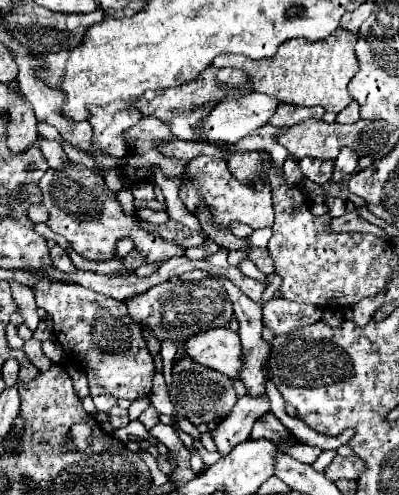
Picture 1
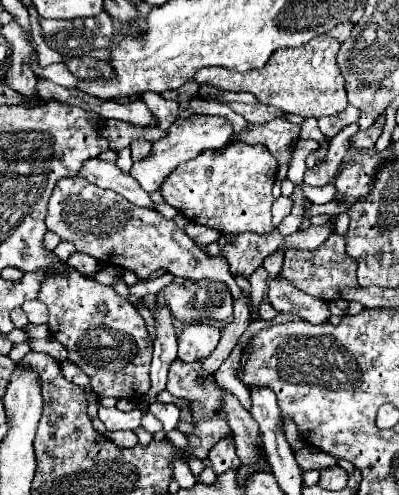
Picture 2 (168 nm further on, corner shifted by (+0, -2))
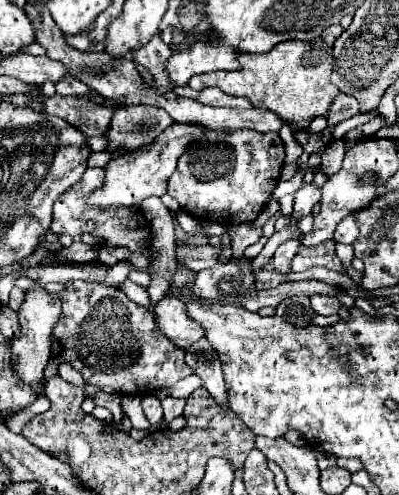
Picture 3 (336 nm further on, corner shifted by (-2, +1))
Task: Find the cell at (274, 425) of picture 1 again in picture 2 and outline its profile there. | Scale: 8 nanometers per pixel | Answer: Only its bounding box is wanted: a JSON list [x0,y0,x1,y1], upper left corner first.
[295,446,337,470]

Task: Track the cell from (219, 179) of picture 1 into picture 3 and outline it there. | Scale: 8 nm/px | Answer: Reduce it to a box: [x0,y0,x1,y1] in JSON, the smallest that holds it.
[169,129,285,221]

